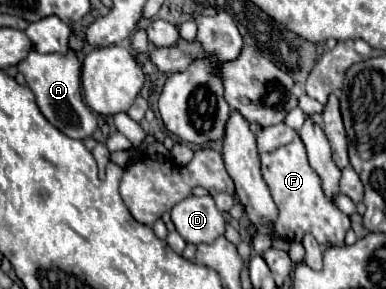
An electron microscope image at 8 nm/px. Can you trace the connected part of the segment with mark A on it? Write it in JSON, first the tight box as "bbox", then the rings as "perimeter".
{"bbox":[16,49,98,139],"perimeter":[[[32,49],[28,53],[28,57],[24,61],[20,61],[16,67],[26,77],[28,87],[36,95],[36,103],[38,103],[40,113],[56,129],[60,129],[64,135],[68,135],[72,139],[86,139],[96,131],[96,127],[98,127],[96,115],[82,101],[82,93],[80,93],[80,61],[78,61],[74,51],[40,55],[36,49]]]}

